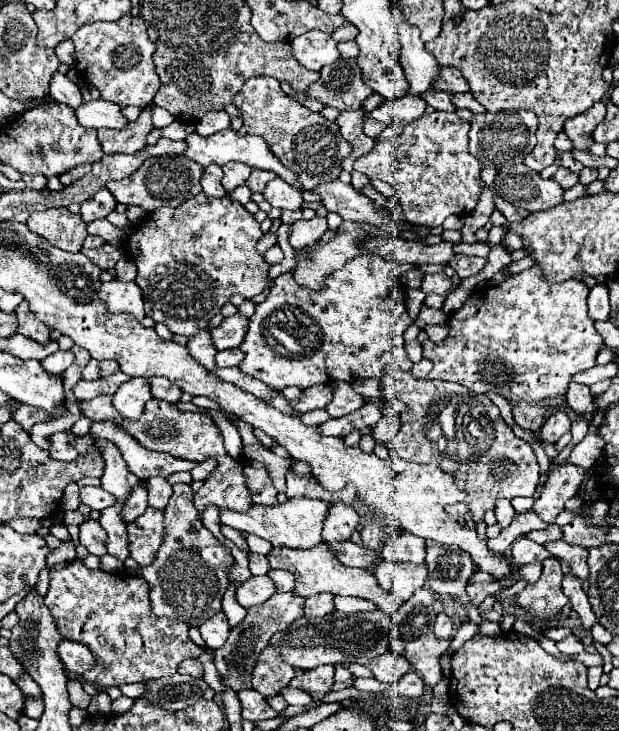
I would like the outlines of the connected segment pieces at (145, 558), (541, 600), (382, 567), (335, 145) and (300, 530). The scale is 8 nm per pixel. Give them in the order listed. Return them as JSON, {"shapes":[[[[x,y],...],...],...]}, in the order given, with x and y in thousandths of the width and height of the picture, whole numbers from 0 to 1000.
{"shapes":[[[[237,695],[221,714],[205,717],[205,733],[208,733],[208,755],[212,763],[225,774],[241,774],[263,741],[267,720],[263,720],[263,698]]],[[[887,763],[877,769],[874,791],[855,799],[845,810],[838,810],[835,824],[842,826],[842,832],[848,832],[851,837],[871,845],[897,843],[919,824],[916,815],[910,813],[906,793],[910,793],[910,780],[903,766]]],[[[609,769],[603,785],[616,804],[641,810],[645,818],[658,821],[664,813],[690,799],[690,774],[667,774],[661,769]]],[[[428,104],[402,107],[376,131],[376,145],[383,145],[393,159],[386,183],[422,186],[454,224],[480,238],[493,260],[502,260],[522,249],[535,249],[548,241],[551,219],[564,213],[564,197],[551,189],[548,172],[457,129],[451,109]]],[[[467,681],[464,687],[447,689],[447,692],[409,689],[399,700],[357,698],[354,711],[357,711],[357,717],[367,717],[367,720],[373,720],[373,722],[380,722],[380,725],[422,733],[422,736],[435,739],[441,747],[506,750],[506,747],[512,747],[515,741],[522,741],[519,725],[522,725],[522,711],[525,711],[528,695],[532,695],[532,687],[502,684],[502,681]]]]}

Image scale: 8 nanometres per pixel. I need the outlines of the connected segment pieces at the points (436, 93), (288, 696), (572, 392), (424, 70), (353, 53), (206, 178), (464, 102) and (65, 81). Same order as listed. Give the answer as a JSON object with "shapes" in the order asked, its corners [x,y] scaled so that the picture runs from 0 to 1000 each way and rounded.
{"shapes":[[[[693,123],[693,129],[680,129],[680,134],[700,145],[703,150],[716,150],[716,153],[732,153],[735,145],[729,142],[729,129],[716,126],[716,123]]],[[[460,938],[454,941],[451,947],[464,963],[483,963],[483,966],[499,966],[506,963],[506,955],[499,949],[493,949],[489,944],[480,944],[480,941],[470,941],[470,938]]],[[[919,523],[916,550],[919,550],[919,558],[922,558],[932,569],[939,569],[939,572],[945,572],[948,566],[961,566],[961,564],[964,564],[964,555],[958,553],[952,528],[945,528],[945,525]]],[[[632,11],[632,19],[641,30],[641,47],[648,55],[648,85],[651,85],[654,101],[658,101],[658,112],[664,118],[661,129],[677,131],[680,126],[687,126],[700,118],[709,88],[687,68],[687,63],[677,52],[674,36],[664,36],[661,30],[654,30],[645,11]]],[[[574,55],[548,57],[548,60],[544,60],[544,68],[548,68],[551,79],[577,79],[577,74],[580,74],[580,66],[577,66]]],[[[347,224],[334,227],[334,230],[331,230],[331,238],[328,238],[328,244],[325,244],[328,263],[331,263],[334,268],[347,268],[347,271],[363,268],[367,263],[363,263],[360,254],[357,254],[357,244],[360,244],[357,227],[347,227]]],[[[751,126],[751,129],[732,129],[732,142],[735,142],[738,148],[754,148],[754,150],[761,150],[764,156],[784,153],[784,148],[761,131],[761,126]]],[[[86,101],[82,112],[79,112],[79,131],[89,134],[89,140],[102,140],[115,148],[124,148],[134,140],[128,118],[102,101]]]]}

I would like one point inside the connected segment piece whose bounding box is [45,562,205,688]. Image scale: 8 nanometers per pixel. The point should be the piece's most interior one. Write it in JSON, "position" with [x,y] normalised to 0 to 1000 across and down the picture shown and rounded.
{"position":[178,840]}

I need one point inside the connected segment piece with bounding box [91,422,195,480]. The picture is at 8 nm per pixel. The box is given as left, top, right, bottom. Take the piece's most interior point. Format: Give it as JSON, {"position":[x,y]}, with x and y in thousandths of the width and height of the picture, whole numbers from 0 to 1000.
{"position":[234,635]}

